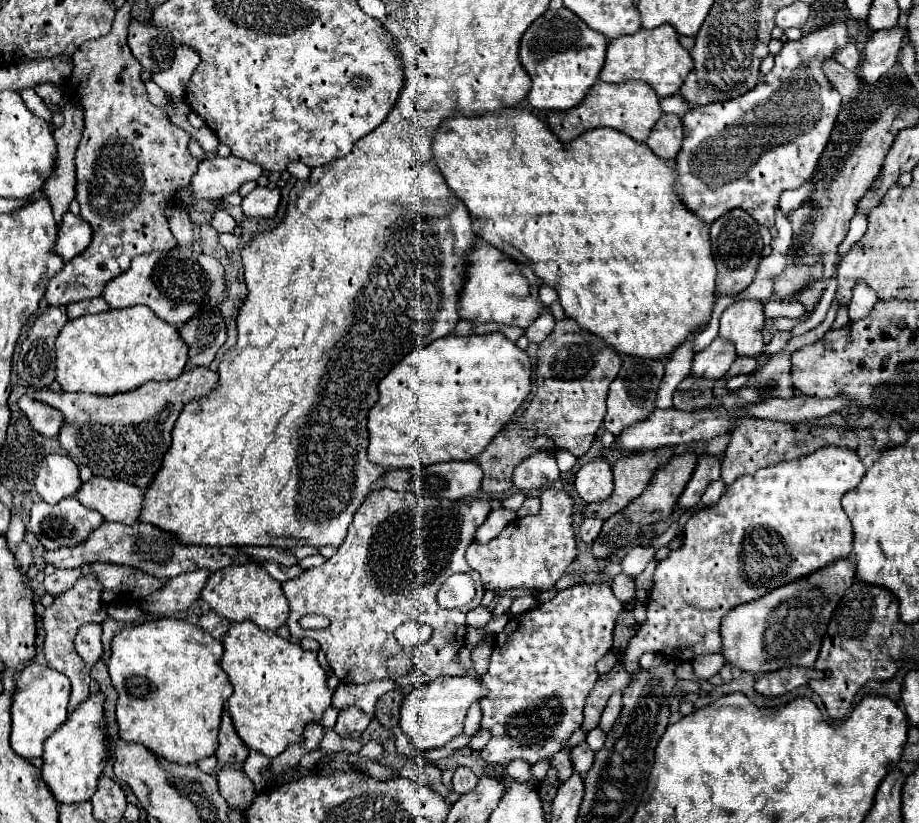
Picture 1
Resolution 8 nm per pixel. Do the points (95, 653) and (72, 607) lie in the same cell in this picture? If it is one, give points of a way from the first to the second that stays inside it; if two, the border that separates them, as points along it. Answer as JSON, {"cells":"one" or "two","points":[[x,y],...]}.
{"cells":"two","points":[[90,667],[78,655],[74,639],[82,625],[90,623],[102,624]]}

